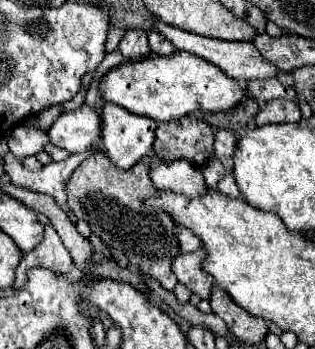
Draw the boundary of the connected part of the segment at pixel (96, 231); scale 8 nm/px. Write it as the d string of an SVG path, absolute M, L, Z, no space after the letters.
M92 152L76 172L68 178L68 210L76 214L78 220L86 220L94 236L102 238L114 252L124 254L130 262L130 268L142 270L156 278L166 290L174 290L178 284L176 276L170 272L170 262L178 256L176 226L170 216L154 212L142 206L142 200L156 194L148 178L148 158L142 158L130 170L116 168L104 152Z

